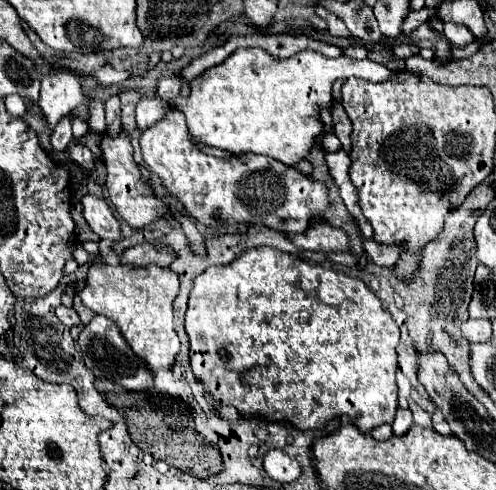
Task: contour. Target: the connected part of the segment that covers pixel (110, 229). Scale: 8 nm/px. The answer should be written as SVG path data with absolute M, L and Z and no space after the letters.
M85 195L81 199L83 203L83 217L89 223L89 227L101 237L101 239L109 239L109 241L117 241L121 239L119 235L119 223L113 217L111 207L107 205L105 199L95 197L95 195Z

